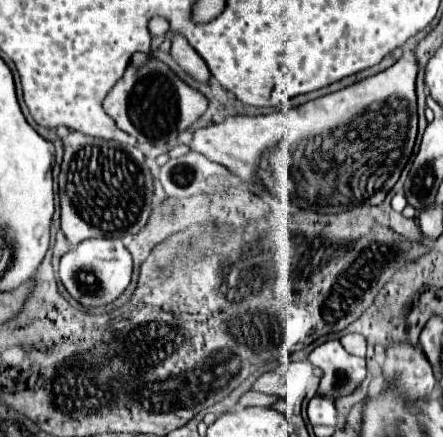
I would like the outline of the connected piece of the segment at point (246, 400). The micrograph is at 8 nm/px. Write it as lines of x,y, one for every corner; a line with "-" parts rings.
249,390
249,392
245,392
241,398
239,398
239,406
241,408
245,408
245,406
273,406
277,402
277,398
275,396
267,396
267,394
259,394
259,392
255,392
255,390

